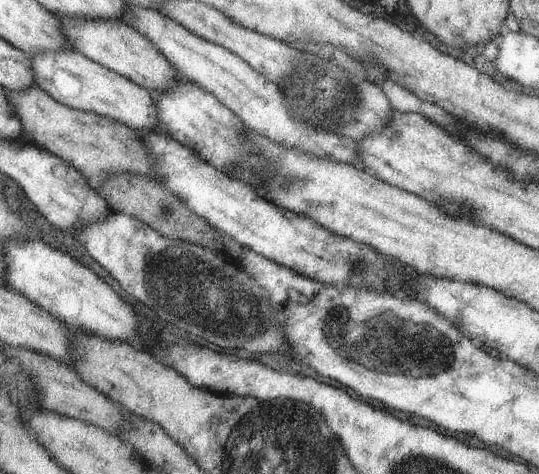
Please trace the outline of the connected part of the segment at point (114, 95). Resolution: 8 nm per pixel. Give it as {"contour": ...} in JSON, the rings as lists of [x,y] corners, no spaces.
{"contour":[[[56,50],[30,54],[30,68],[34,74],[34,86],[50,94],[56,102],[104,118],[112,118],[136,132],[154,132],[158,126],[156,108],[152,104],[152,92],[144,86],[136,86],[132,80],[92,62],[76,50]]]}

